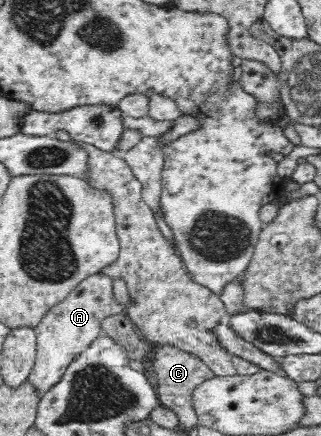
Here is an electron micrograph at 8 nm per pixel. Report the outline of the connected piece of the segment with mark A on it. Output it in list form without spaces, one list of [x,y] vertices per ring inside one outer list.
[[[94,274],[83,279],[60,303],[51,307],[41,322],[35,326],[37,354],[34,360],[28,383],[33,386],[38,395],[45,396],[55,384],[63,378],[67,367],[79,356],[99,335],[102,320],[107,315],[125,311],[125,306],[119,305],[113,299],[112,281],[104,274]]]

